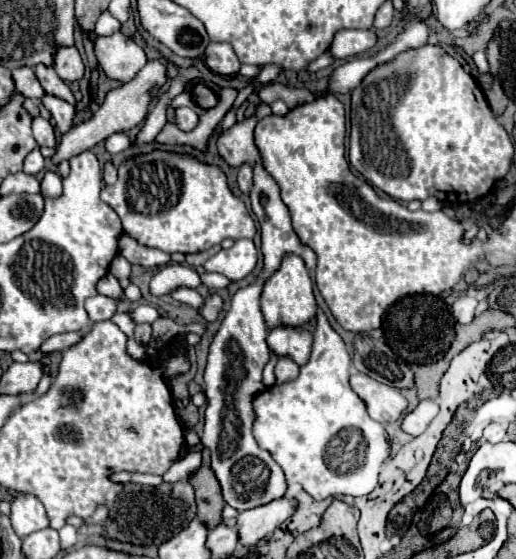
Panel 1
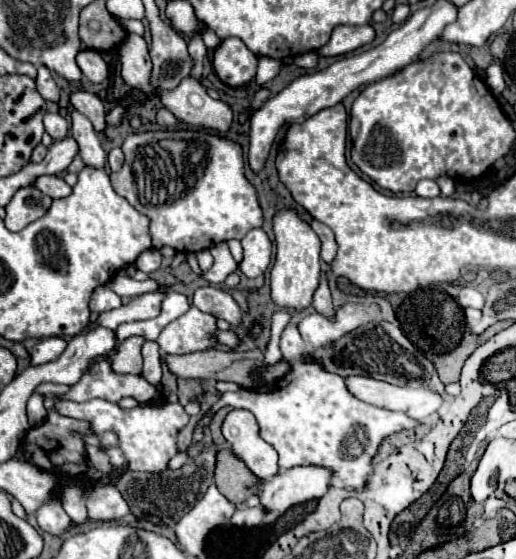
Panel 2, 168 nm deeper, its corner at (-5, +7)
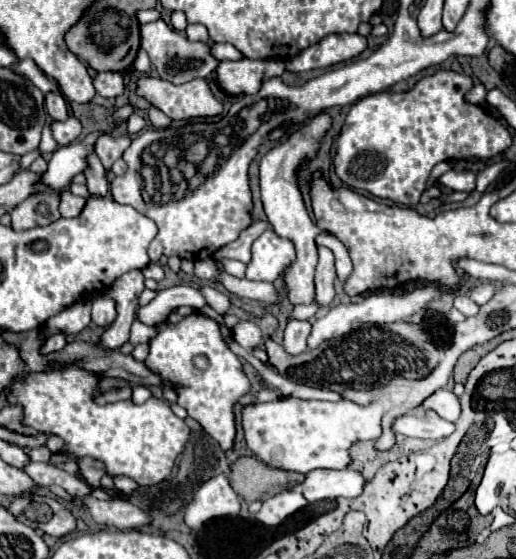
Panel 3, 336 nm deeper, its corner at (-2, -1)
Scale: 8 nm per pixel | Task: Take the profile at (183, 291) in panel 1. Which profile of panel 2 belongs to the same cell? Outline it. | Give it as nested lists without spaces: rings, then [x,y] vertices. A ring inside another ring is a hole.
[[[206,286],[206,288],[198,288],[194,292],[194,306],[202,312],[208,312],[216,318],[222,318],[234,326],[242,324],[242,310],[240,306],[234,302],[234,298],[214,286]]]

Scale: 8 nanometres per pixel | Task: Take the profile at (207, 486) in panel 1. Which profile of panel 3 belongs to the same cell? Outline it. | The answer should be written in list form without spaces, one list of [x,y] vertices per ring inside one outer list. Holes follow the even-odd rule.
[[[241,456],[231,464],[231,472],[227,474],[231,480],[231,488],[235,488],[235,494],[243,498],[245,502],[265,502],[267,498],[295,486],[301,482],[305,476],[295,474],[295,472],[283,472],[269,468],[255,458]],[[283,474],[285,474],[285,484],[283,484]]]

